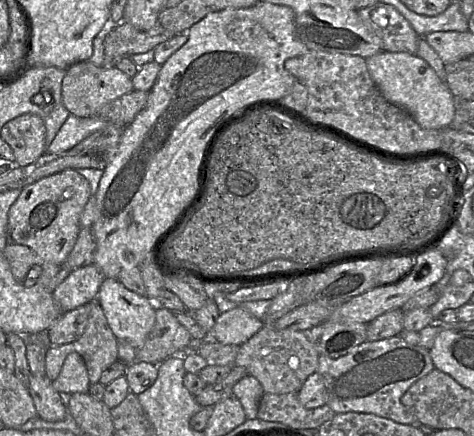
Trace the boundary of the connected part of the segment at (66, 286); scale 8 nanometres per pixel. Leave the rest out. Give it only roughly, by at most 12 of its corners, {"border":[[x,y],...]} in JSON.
{"border":[[94,263],[53,292],[61,312],[96,300],[103,274]]}

